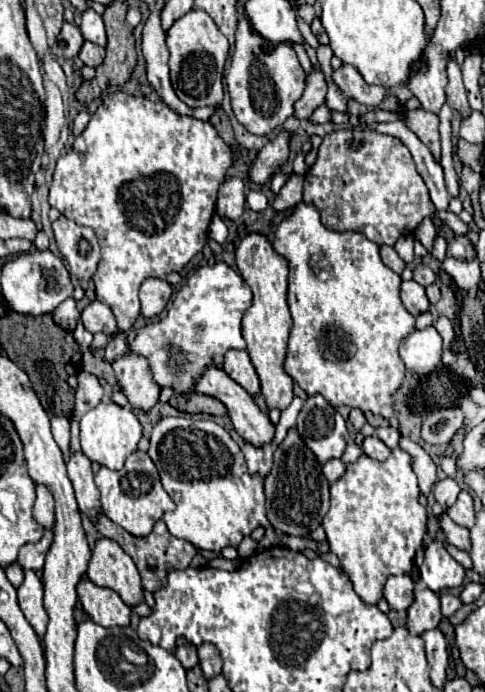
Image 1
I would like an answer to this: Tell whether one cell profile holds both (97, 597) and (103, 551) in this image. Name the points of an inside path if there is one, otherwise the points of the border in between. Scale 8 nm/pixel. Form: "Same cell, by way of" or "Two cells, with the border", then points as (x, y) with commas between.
Two cells, with the border (85, 577), (88, 577), (96, 586), (114, 590), (126, 603), (126, 606), (133, 609)

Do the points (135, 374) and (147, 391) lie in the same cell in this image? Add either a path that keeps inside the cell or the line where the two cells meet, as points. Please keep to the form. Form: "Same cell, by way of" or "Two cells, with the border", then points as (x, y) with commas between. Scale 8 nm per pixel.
Same cell, by way of (144, 383)

